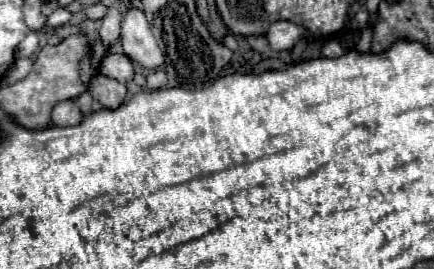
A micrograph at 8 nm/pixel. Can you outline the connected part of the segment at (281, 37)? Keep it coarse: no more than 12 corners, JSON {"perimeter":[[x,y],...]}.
{"perimeter":[[273,22],[265,34],[273,50],[289,50],[305,28]]}

